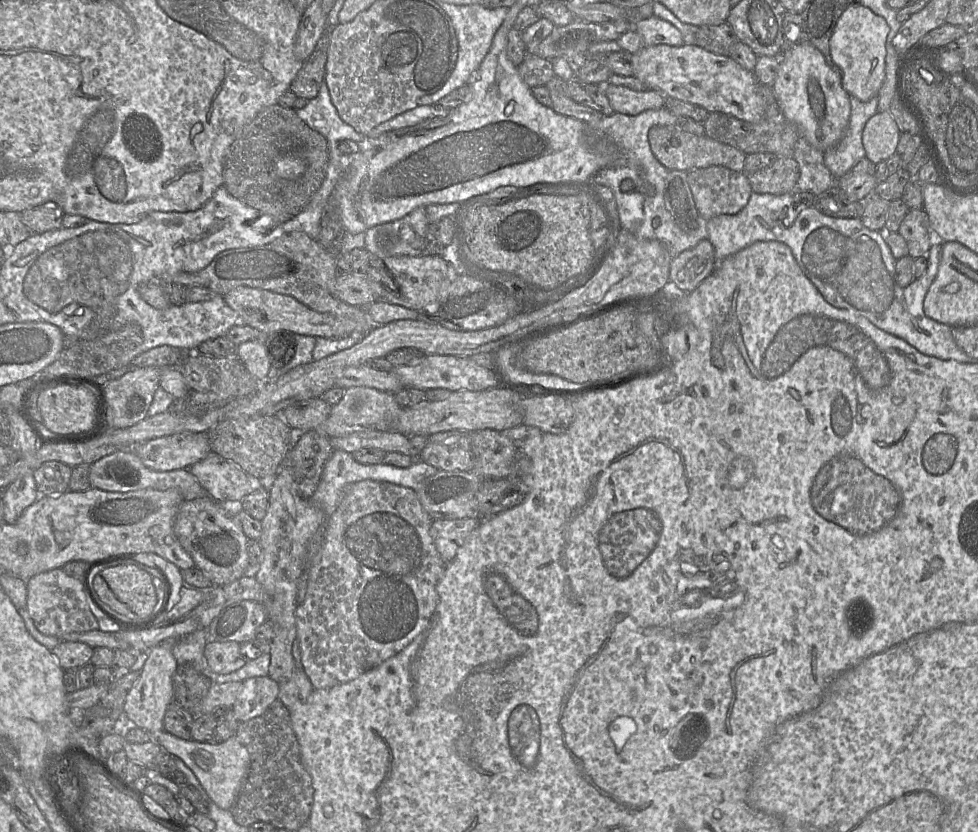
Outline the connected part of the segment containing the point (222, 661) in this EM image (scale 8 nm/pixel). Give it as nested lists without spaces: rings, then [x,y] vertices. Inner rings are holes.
[[[208,641],[204,657],[209,668],[218,674],[228,674],[243,667],[247,659],[240,652],[240,643],[235,641]]]

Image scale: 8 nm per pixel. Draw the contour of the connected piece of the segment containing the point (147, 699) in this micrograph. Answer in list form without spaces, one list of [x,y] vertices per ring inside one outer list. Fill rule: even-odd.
[[[161,643],[147,651],[144,665],[127,693],[122,708],[127,726],[136,726],[147,733],[158,733],[164,730],[164,715],[173,701],[172,675],[178,665],[171,647],[172,643]]]

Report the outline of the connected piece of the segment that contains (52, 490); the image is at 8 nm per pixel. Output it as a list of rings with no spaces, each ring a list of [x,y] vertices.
[[[55,460],[42,463],[33,471],[38,494],[57,495],[68,490],[72,467]]]

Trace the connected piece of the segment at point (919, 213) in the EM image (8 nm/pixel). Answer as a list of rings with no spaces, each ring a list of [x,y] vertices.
[[[910,210],[899,227],[898,233],[905,239],[908,246],[908,256],[916,259],[927,256],[934,244],[944,241],[931,228],[925,210]]]

